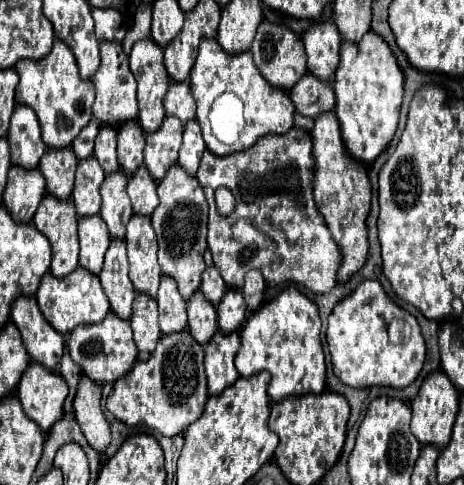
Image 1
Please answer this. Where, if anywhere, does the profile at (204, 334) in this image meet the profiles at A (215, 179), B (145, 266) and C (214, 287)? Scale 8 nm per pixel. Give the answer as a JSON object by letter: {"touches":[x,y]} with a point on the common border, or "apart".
{"A":"apart","B":"apart","C":{"touches":[206,297]}}

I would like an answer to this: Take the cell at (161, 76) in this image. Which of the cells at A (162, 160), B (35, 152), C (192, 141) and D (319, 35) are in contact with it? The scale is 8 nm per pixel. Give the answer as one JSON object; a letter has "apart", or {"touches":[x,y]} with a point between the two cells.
{"A":{"touches":[159,126]},"B":"apart","C":"apart","D":"apart"}

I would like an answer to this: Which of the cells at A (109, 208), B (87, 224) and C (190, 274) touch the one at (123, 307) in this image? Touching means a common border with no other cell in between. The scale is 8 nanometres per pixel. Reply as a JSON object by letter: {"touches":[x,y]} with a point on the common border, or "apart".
{"A":{"touches":[117,237]},"B":{"touches":[104,256]},"C":"apart"}

